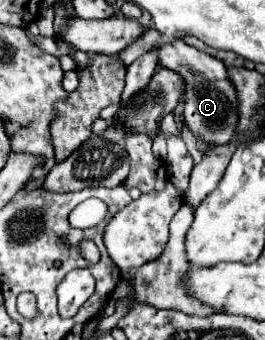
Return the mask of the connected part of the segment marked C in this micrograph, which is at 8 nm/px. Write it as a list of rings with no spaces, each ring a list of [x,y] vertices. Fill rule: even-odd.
[[[169,42],[157,48],[157,58],[163,68],[169,68],[185,80],[185,122],[191,132],[205,142],[227,144],[235,136],[237,126],[237,96],[233,92],[233,84],[229,84],[227,68],[221,60],[187,46],[185,42]]]

